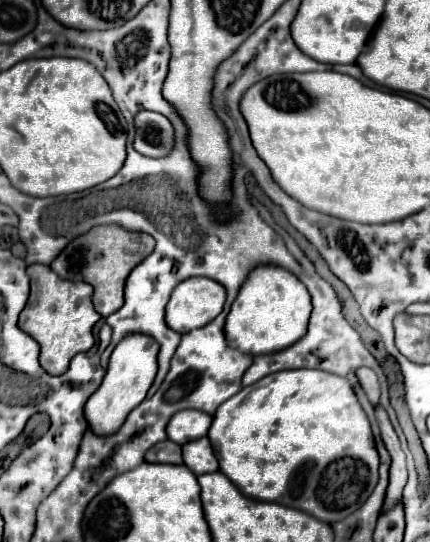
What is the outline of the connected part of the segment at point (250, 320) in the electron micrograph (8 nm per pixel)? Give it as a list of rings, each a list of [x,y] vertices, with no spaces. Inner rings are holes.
[[[258,265],[242,283],[236,301],[226,317],[228,345],[244,353],[274,353],[296,343],[308,329],[312,303],[308,289],[288,269],[278,265]]]

